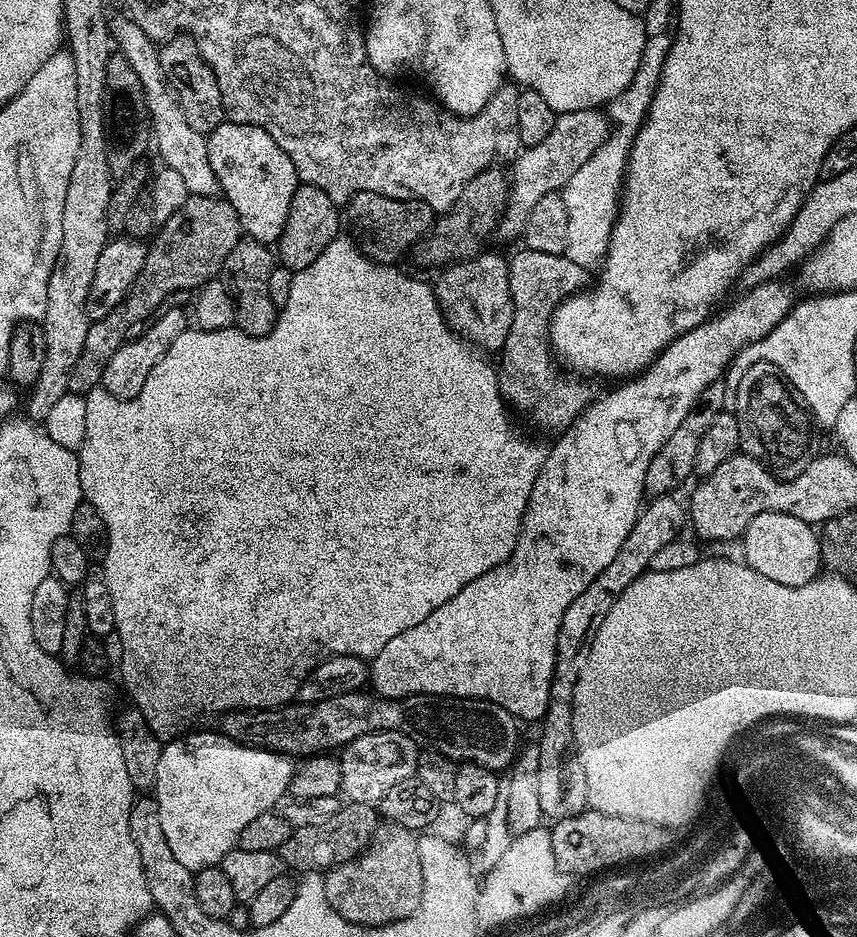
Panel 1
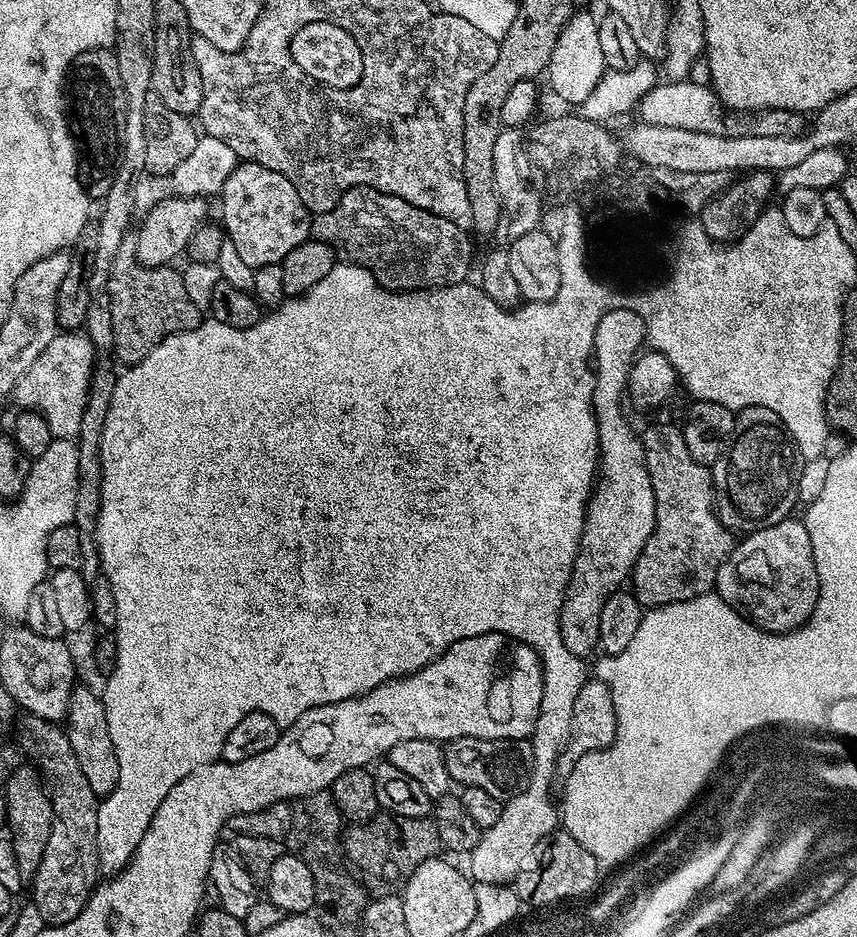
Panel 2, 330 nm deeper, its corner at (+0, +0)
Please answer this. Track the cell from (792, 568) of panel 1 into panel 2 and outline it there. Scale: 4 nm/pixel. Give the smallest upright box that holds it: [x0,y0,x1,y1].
[715,518,818,632]

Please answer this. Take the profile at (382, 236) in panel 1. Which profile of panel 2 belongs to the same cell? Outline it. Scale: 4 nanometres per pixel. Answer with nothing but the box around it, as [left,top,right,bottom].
[311,188,474,292]

